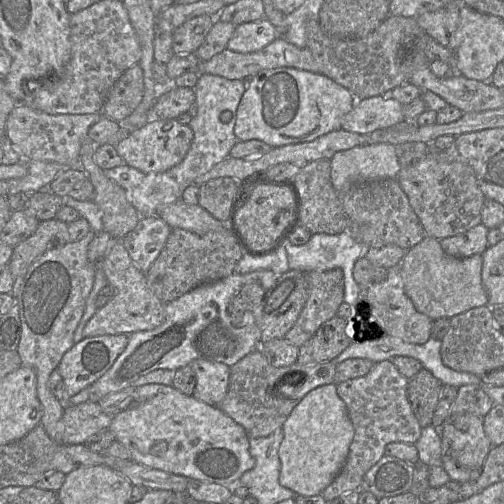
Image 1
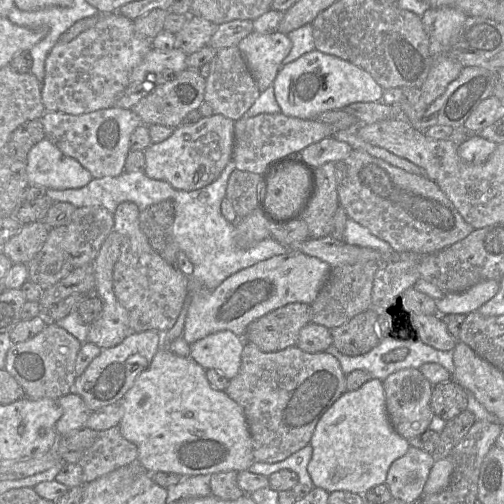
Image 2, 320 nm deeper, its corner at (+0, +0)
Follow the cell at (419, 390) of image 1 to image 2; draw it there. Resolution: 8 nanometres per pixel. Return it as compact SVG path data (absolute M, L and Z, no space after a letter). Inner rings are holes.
M454 380L432 387L430 407L434 415L449 421L467 409L467 391Z

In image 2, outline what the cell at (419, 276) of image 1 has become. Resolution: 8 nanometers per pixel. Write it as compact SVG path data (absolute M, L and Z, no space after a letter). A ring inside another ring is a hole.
M487 280L463 292L444 294L442 298L436 300L437 312L439 315L467 315L478 311L483 304L497 294L498 290L498 281Z

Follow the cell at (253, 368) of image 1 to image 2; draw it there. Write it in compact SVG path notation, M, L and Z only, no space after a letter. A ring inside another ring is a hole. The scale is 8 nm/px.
M245 342L241 355L240 370L238 374L229 381L229 384L224 391L243 410L251 434L254 461L264 463L280 462L307 446L321 416L335 403L337 399L339 399L344 392L346 392L345 377L346 375L344 374L339 361L334 356L326 352L307 353L302 351L297 346L291 346L278 352L263 352L255 345Z

